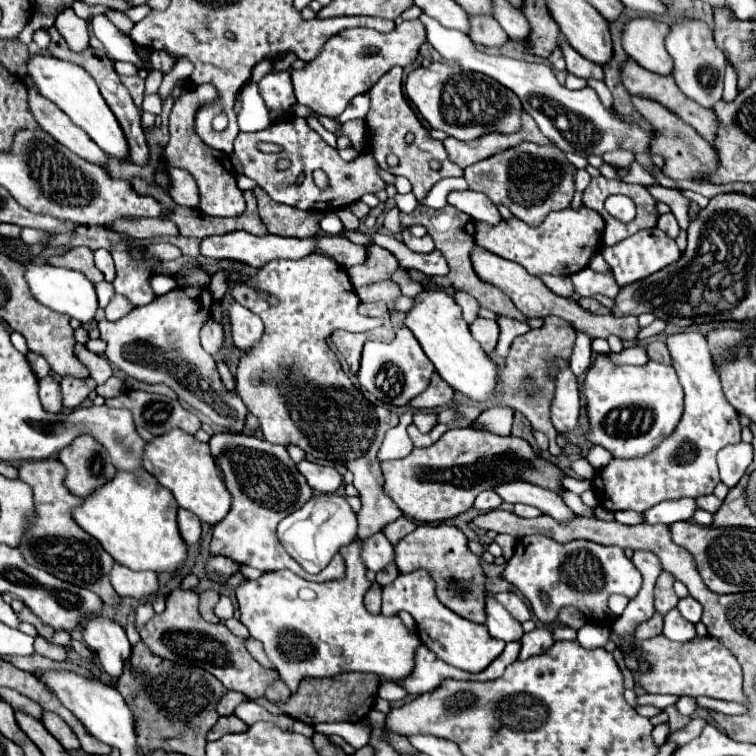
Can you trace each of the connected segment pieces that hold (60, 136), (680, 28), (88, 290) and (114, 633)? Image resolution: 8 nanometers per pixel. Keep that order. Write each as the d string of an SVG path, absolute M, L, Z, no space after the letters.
M29 89L29 109L45 133L49 133L69 151L77 153L81 159L93 161L95 165L101 165L101 169L107 171L107 155L55 103Z
M703 21L675 23L671 25L665 45L675 61L675 69L673 69L675 83L685 93L685 97L695 101L697 105L703 105L705 109L713 109L713 105L721 101L721 93L723 93L725 55L715 47L711 29Z
M25 263L27 267L27 283L31 287L31 293L37 301L41 301L45 307L57 311L57 313L65 313L77 321L81 321L83 325L91 323L95 319L95 311L97 311L97 293L93 283L79 271L71 271L71 269L63 269L63 267L53 267L53 265L35 265L35 263Z
M91 617L83 625L85 643L95 651L101 667L117 679L117 673L123 671L125 661L131 657L131 645L127 641L125 629L105 617Z

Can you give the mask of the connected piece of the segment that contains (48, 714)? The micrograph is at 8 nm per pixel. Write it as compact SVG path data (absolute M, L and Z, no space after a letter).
M43 711L41 723L45 725L45 729L47 729L67 751L79 749L79 741L77 741L77 737L75 737L75 733L69 729L69 725L67 725L57 713L53 713L53 711Z

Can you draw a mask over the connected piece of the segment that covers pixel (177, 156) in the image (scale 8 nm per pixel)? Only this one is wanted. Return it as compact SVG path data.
M199 85L193 91L175 99L175 105L169 115L171 139L165 147L161 161L165 163L165 167L179 167L191 173L191 177L197 181L197 187L199 187L199 197L201 197L199 209L203 213L213 215L213 217L237 217L245 211L245 199L243 199L241 189L237 187L233 163L229 155L205 145L201 137L197 137L195 133L195 117L197 117L199 107L203 103L215 103L217 99L219 99L219 91L213 85Z

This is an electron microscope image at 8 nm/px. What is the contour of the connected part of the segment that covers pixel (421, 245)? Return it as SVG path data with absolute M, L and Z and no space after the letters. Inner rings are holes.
M403 227L403 231L401 231L401 241L403 241L411 251L415 251L415 253L429 253L429 251L433 251L433 239L429 237L429 233L423 235L421 239L417 239L417 237L413 237L413 235L409 233L409 227Z

